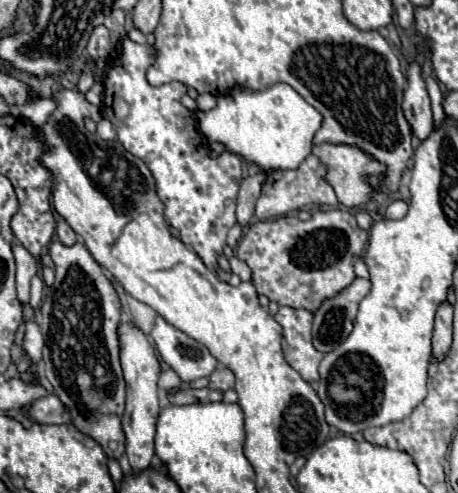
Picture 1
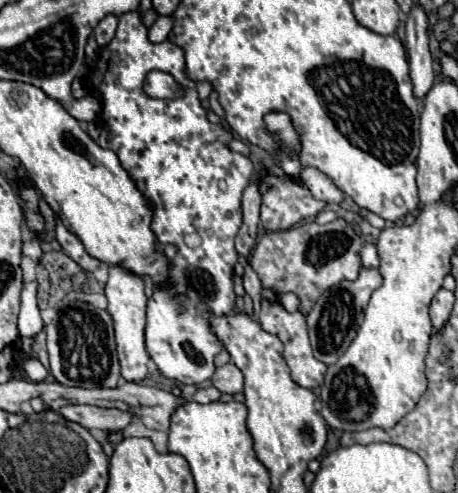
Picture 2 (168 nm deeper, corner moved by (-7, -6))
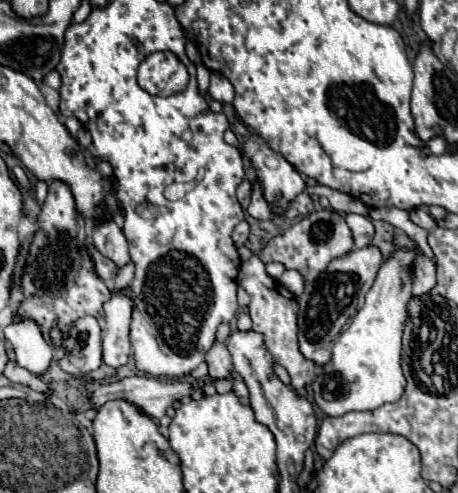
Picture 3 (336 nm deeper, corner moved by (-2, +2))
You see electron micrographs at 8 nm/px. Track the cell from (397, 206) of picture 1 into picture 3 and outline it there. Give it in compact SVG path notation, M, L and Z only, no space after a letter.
M416 208L410 212L410 220L426 230L434 230L436 228L436 222L430 218L430 214L424 210L424 208Z

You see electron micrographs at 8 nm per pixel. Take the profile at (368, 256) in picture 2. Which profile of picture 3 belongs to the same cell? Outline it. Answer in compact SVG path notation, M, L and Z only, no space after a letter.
M346 214L346 222L354 234L354 246L356 248L366 248L372 244L374 224L370 218L364 218L358 214Z

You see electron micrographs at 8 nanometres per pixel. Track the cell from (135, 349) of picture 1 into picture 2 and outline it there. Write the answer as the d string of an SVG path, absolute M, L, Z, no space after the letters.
M121 264L109 266L109 280L105 284L105 296L109 302L107 312L113 318L121 376L129 382L139 382L147 378L147 362L149 362L149 354L145 350L145 334L143 334L145 332L145 306L147 306L145 284L137 274L123 268Z

